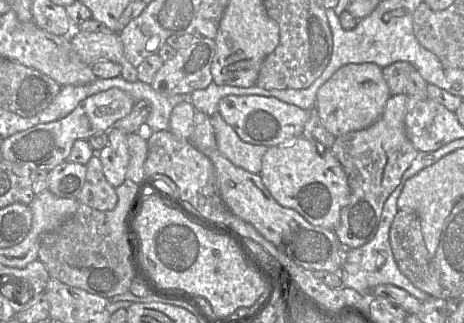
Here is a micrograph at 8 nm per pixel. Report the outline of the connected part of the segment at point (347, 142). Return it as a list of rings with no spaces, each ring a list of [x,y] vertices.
[[[407,94],[391,95],[381,117],[373,125],[336,137],[332,148],[328,150],[342,165],[350,187],[350,201],[341,210],[340,224],[334,231],[340,243],[347,249],[361,247],[374,238],[385,201],[399,185],[403,173],[410,167],[419,152],[405,133],[408,98]]]

